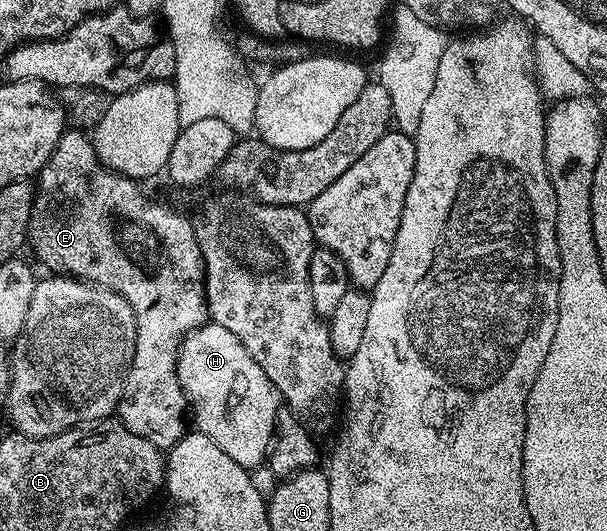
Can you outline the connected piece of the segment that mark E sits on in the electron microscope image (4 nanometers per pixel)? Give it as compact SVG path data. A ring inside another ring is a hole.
M66 130L59 138L59 142L55 146L55 150L49 156L49 160L42 166L39 173L39 181L35 188L35 199L33 202L33 213L31 214L31 222L29 223L28 243L33 244L33 252L37 255L37 260L43 267L49 268L50 273L60 274L63 276L76 276L78 280L88 280L90 284L103 284L110 288L112 292L117 292L127 300L129 304L137 304L137 311L145 312L145 308L149 308L149 312L157 312L157 316L161 316L161 320L141 320L141 324L145 324L145 328L141 328L141 332L145 332L145 336L141 336L141 352L135 350L135 358L137 361L137 372L133 373L133 380L125 380L125 389L121 395L121 400L117 403L116 415L127 430L131 430L135 434L145 436L153 445L162 450L173 448L185 437L187 431L187 401L185 392L181 388L181 383L177 377L177 349L181 347L181 341L194 332L196 328L200 328L206 323L209 306L205 302L205 270L201 262L201 251L199 250L199 242L197 241L197 230L192 219L188 220L181 212L176 212L173 208L168 208L165 204L156 204L153 200L148 200L141 193L142 185L134 180L131 176L122 176L119 172L113 172L101 163L101 159L95 154L92 139L84 131ZM157 332L161 332L161 336L165 336L165 340L157 340ZM157 348L165 348L165 356L157 356Z

